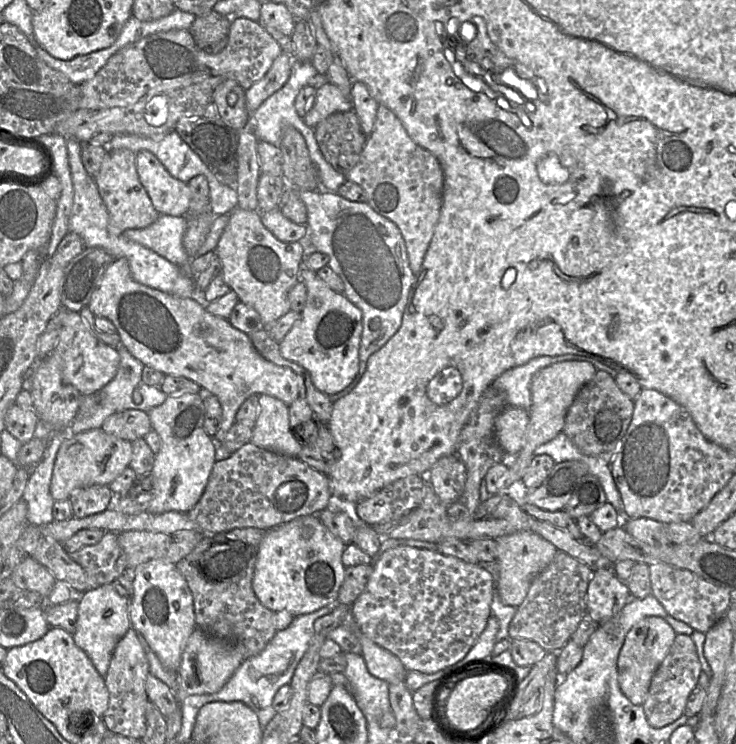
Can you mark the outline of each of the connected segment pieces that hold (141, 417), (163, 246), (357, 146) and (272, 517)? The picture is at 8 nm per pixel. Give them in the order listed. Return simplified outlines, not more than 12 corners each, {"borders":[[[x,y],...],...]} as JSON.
{"borders":[[[125,410],[108,416],[100,428],[133,442],[152,425],[146,412]],[[160,215],[122,236],[182,268],[185,216]],[[354,110],[314,127],[324,159],[346,176],[367,139]],[[248,442],[187,512],[205,534],[317,515],[327,475]]]}

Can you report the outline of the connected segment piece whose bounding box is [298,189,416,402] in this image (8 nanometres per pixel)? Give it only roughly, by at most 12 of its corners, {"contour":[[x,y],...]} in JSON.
{"contour":[[298,190],[306,256],[362,313],[359,372],[400,328],[416,275],[367,202]]}

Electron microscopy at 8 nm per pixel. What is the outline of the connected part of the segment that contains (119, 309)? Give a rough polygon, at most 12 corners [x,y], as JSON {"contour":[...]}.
{"contour":[[107,267],[87,305],[137,360],[218,398],[289,406],[300,377],[196,299]]}

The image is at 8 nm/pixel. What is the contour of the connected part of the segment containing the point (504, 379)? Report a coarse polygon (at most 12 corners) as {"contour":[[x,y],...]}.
{"contour":[[577,354],[538,356],[509,369],[491,384],[504,393],[506,406],[529,411],[531,382],[546,366],[587,361],[612,375],[603,363]]}

